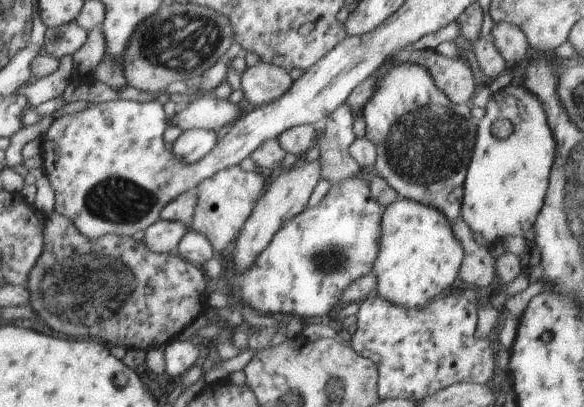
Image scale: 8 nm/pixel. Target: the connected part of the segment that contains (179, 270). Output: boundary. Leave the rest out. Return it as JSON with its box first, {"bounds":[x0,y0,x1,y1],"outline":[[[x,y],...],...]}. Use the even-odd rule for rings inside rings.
{"bounds":[26,211,209,350],"outline":[[[52,211],[45,215],[44,242],[43,253],[28,275],[26,288],[30,295],[29,306],[43,318],[51,332],[77,338],[95,334],[109,345],[149,350],[177,339],[209,306],[205,293],[208,279],[203,269],[178,254],[153,253],[143,240],[115,234],[89,239],[78,232],[71,220]]]}

